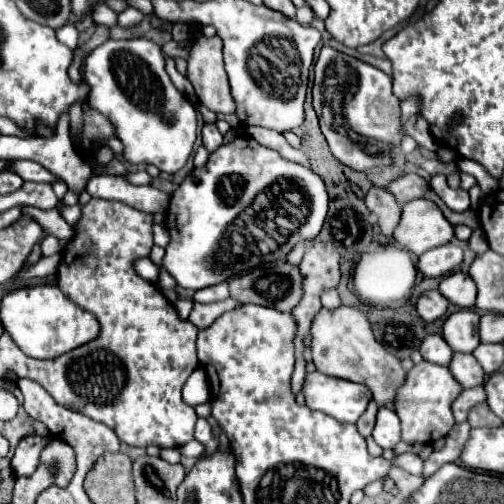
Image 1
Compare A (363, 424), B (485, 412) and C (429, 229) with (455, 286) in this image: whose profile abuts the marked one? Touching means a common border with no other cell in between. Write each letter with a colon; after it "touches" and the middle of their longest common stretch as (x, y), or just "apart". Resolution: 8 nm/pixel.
A: apart
B: apart
C: apart

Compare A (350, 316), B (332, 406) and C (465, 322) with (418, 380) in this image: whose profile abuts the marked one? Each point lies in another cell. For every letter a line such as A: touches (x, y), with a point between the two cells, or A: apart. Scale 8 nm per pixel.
A: touches (398, 386)
B: apart
C: apart

